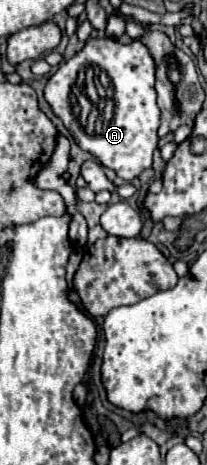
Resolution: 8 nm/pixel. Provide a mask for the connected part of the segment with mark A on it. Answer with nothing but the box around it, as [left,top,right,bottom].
[45,38,161,180]

